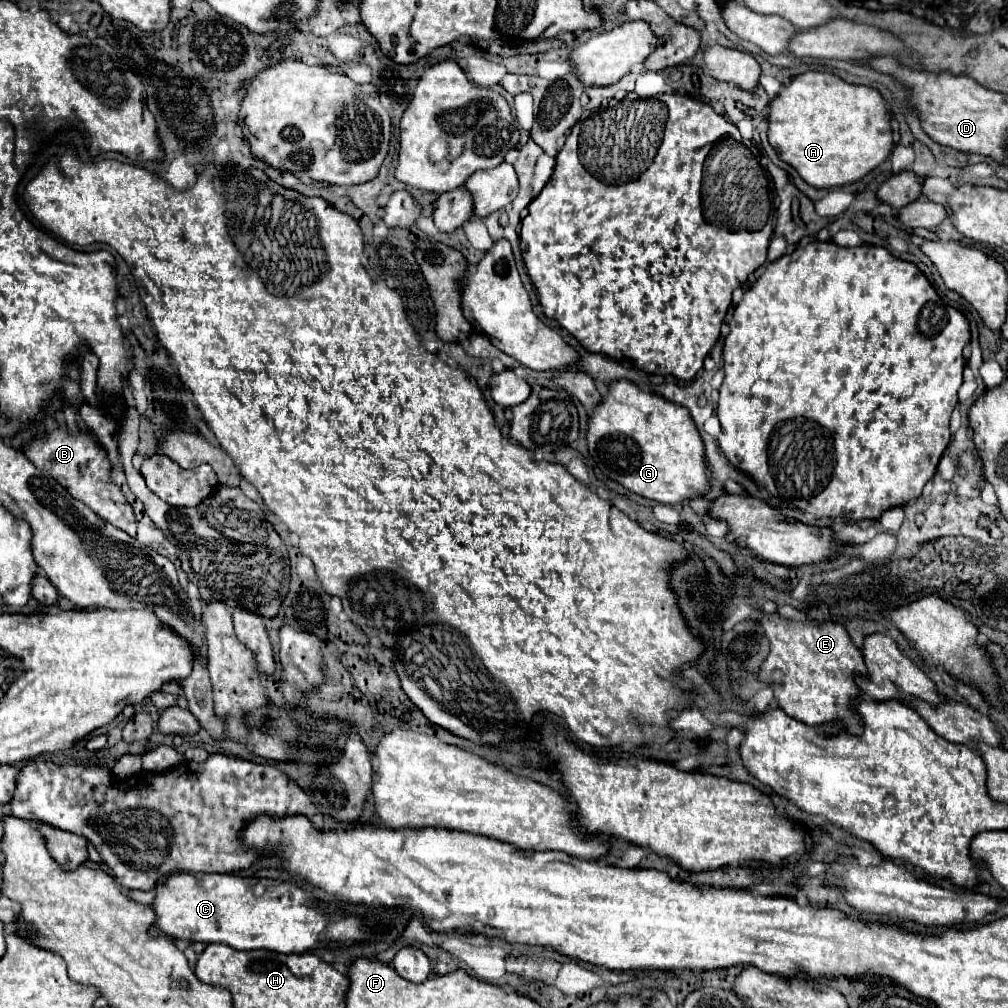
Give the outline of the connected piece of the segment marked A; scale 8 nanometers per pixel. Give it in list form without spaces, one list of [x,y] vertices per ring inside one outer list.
[[[823,71],[793,77],[771,101],[769,143],[811,187],[819,189],[857,183],[885,163],[895,149],[891,111],[883,95],[873,87],[853,85]]]

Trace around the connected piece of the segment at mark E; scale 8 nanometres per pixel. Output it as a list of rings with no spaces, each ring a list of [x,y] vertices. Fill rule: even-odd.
[[[771,613],[755,623],[755,631],[763,631],[769,639],[769,655],[759,669],[759,679],[773,689],[775,701],[789,717],[807,725],[841,723],[853,733],[861,733],[859,715],[849,707],[849,701],[859,697],[853,673],[863,675],[867,669],[845,625],[835,621],[793,623],[779,613]]]

